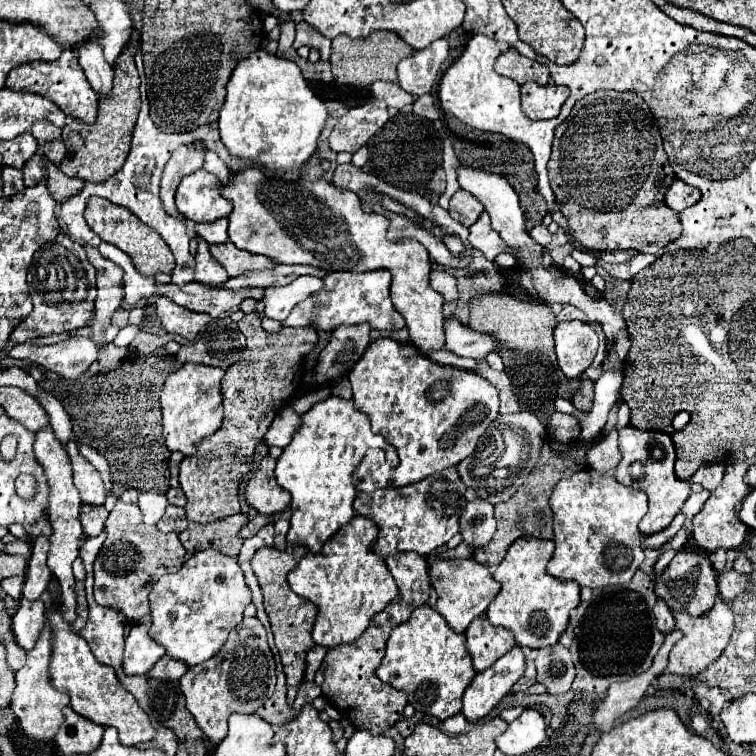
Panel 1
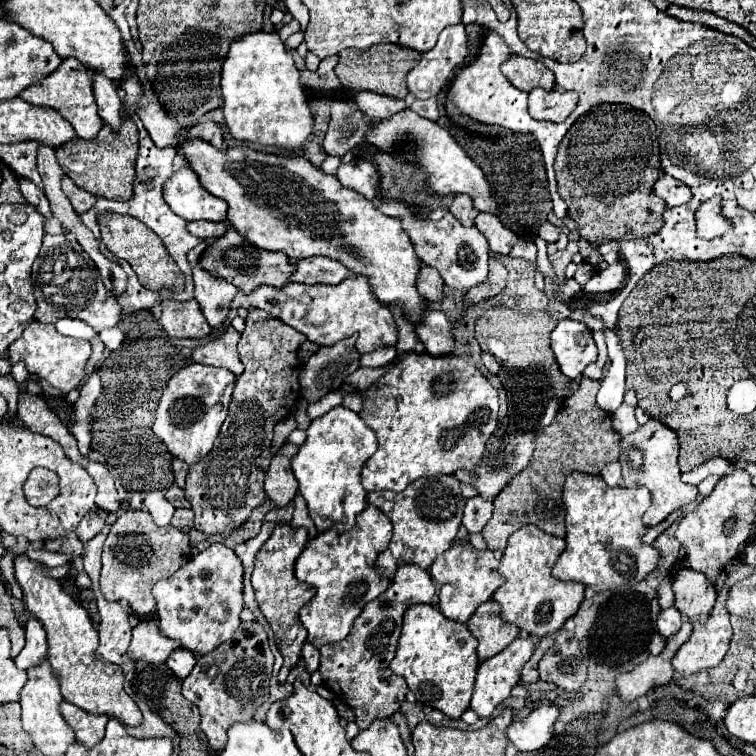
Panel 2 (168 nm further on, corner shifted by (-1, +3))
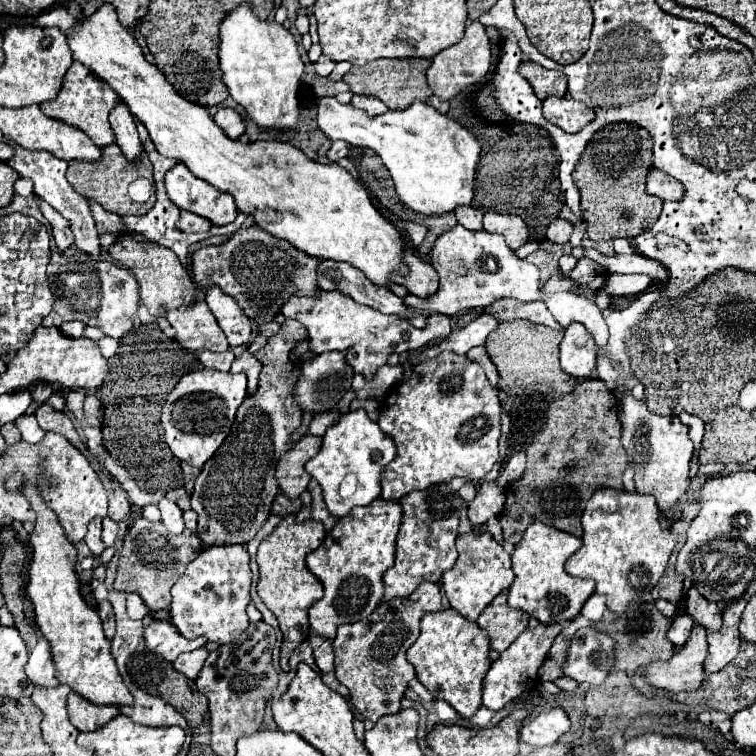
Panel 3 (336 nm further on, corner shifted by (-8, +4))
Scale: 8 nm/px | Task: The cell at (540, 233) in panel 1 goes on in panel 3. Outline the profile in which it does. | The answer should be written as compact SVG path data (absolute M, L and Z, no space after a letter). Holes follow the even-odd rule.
M554 219L550 225L548 225L548 231L546 231L546 237L554 243L566 243L570 239L570 233L572 233L572 225L564 219Z

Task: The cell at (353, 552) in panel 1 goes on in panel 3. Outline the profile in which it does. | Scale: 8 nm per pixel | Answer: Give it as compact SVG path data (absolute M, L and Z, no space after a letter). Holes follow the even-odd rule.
M376 499L366 507L354 507L352 515L340 519L322 545L306 555L306 567L324 585L324 597L310 607L312 633L332 641L338 625L366 619L384 595L382 575L394 565L396 535L402 523L402 507L396 501Z

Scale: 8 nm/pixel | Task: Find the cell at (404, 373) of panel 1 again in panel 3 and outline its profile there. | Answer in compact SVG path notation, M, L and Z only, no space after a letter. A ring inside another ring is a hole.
M442 351L440 355L414 365L412 375L406 381L390 387L388 393L380 399L378 425L396 443L396 457L382 469L380 475L382 499L398 501L410 491L422 491L428 485L450 481L452 477L482 479L498 461L500 413L502 405L498 391L494 391L494 387L490 385L484 369L478 363L470 361L466 355Z

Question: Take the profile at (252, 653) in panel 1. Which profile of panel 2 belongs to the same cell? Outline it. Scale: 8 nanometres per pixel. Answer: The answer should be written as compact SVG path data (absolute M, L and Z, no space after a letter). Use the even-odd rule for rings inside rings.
M243 622L231 640L223 642L209 654L197 658L195 668L183 680L183 696L201 712L201 730L209 740L209 748L221 752L227 744L231 724L247 722L257 708L269 700L269 678L273 672L273 654L267 644L267 632L259 622Z

